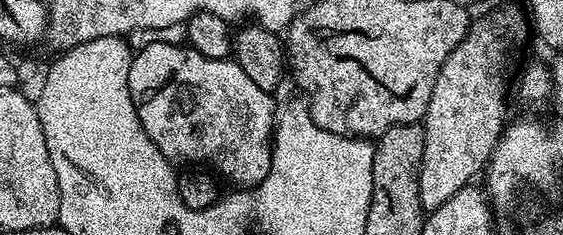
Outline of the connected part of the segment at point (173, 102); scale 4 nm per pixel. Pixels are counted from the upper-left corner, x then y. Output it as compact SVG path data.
M160 42L140 48L132 55L129 90L137 118L145 134L149 134L153 146L161 150L165 159L172 162L180 160L187 164L183 166L212 164L207 166L220 177L223 175L225 179L232 180L235 183L232 185L240 189L250 190L260 184L271 169L271 146L277 115L277 107L271 101L272 93L256 86L245 75L245 70L235 64L234 59L205 58L197 49L180 44Z

